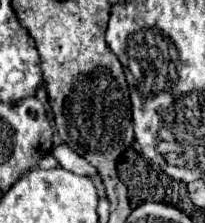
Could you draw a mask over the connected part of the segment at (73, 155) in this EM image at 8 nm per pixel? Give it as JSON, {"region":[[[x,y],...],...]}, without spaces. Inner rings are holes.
{"region":[[[58,145],[52,149],[52,155],[58,159],[60,167],[72,171],[72,173],[78,173],[78,175],[96,175],[96,167],[92,167],[84,157],[80,157],[76,151],[72,151],[68,145]]]}

